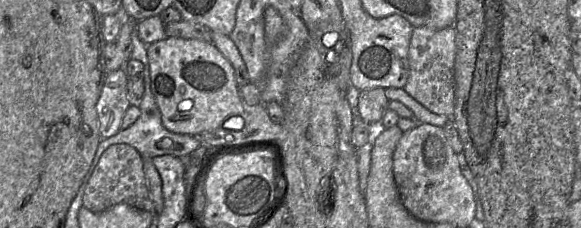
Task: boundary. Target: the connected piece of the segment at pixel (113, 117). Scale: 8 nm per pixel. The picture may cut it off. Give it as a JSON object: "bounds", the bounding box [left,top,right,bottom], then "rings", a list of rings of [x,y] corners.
{"bounds":[96,68,131,138],"rings":[[[123,68],[107,74],[96,104],[101,138],[108,138],[120,131],[121,122],[131,105],[127,92],[128,75]]]}

